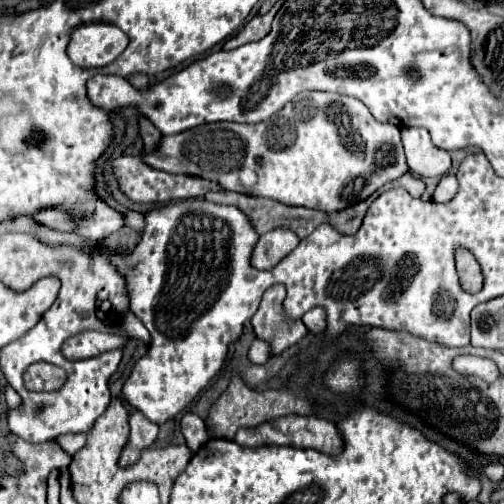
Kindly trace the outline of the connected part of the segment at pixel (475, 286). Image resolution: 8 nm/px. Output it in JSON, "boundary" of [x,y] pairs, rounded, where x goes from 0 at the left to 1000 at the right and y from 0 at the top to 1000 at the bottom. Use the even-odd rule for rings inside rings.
{"boundary":[[[907,498],[907,538],[915,546],[915,565],[923,565],[923,577],[950,577],[958,565],[954,538],[946,530],[946,518],[931,498]]]}

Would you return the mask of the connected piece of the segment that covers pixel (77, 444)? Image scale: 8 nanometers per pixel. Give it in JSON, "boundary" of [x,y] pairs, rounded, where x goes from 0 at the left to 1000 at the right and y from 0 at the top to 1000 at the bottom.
{"boundary":[[[165,859],[131,861],[113,867],[109,875],[113,875],[137,903],[149,903],[149,899],[169,883],[169,863],[165,863]]]}

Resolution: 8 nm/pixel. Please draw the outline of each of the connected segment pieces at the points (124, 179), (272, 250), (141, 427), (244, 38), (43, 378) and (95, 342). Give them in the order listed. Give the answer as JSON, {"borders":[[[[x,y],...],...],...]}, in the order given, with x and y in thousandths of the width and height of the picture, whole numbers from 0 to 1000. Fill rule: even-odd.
{"borders":[[[[260,308],[248,319],[224,319],[224,339],[228,351],[236,355],[236,371],[252,383],[260,399],[272,403],[327,403],[327,399],[351,399],[351,395],[371,395],[371,391],[403,391],[419,375],[442,375],[423,359],[399,355],[399,351],[375,351],[375,347],[343,347],[343,343],[323,343],[315,335],[292,331],[292,323],[280,315],[280,308]]],[[[550,450],[526,466],[518,466],[506,498],[498,508],[498,524],[514,536],[542,534],[562,510],[569,510],[593,486],[593,470],[573,450]]],[[[260,815],[256,843],[260,843],[260,863],[256,863],[256,879],[240,903],[244,923],[272,915],[276,899],[284,891],[292,891],[296,883],[304,883],[304,875],[312,871],[312,859],[315,859],[315,847],[308,839],[300,839],[296,831],[288,831],[276,815]]],[[[538,18],[530,30],[510,30],[502,34],[466,73],[458,73],[442,93],[446,97],[466,97],[478,93],[486,85],[502,85],[502,81],[518,81],[534,62],[538,62],[538,42],[546,34],[550,18]]],[[[69,720],[50,736],[50,768],[65,776],[109,776],[129,756],[129,736],[109,724]]],[[[169,657],[157,665],[137,669],[125,681],[125,704],[133,712],[177,712],[188,704],[200,704],[208,696],[220,696],[228,688],[244,688],[248,677],[228,665],[208,665],[208,661],[188,661],[188,657]]]]}

